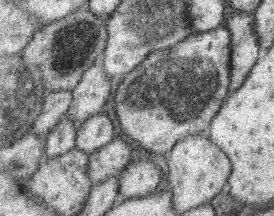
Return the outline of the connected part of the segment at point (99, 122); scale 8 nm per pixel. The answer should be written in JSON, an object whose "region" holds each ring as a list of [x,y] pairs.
{"region":[[[105,109],[79,125],[77,147],[89,155],[111,143],[115,138],[115,125]]]}

